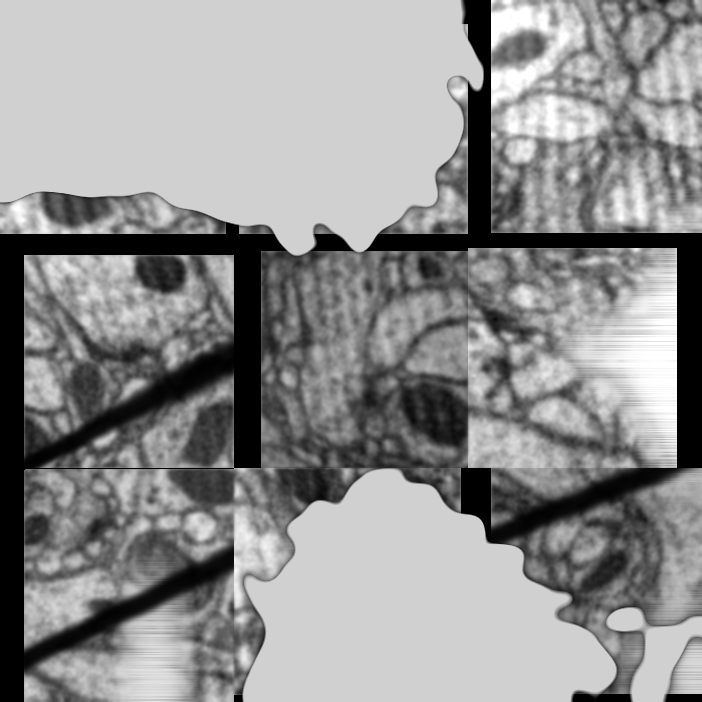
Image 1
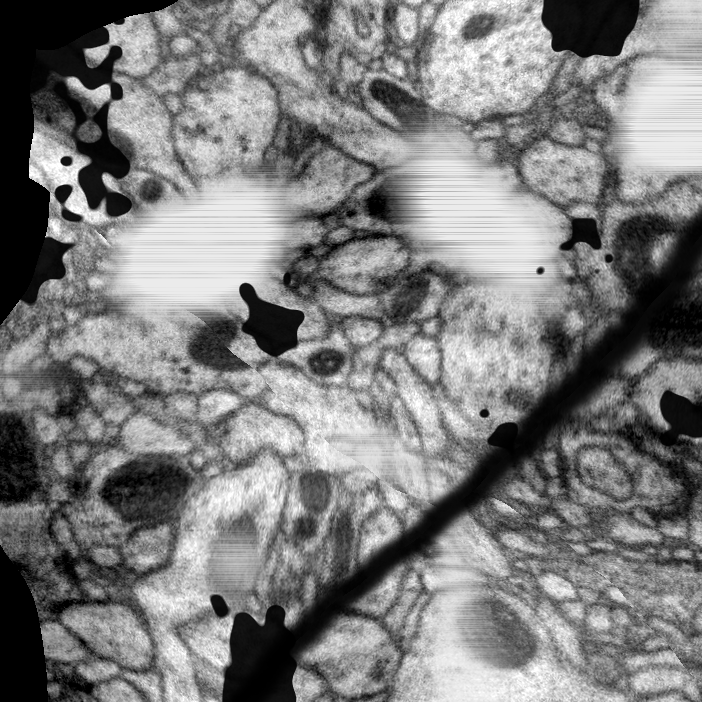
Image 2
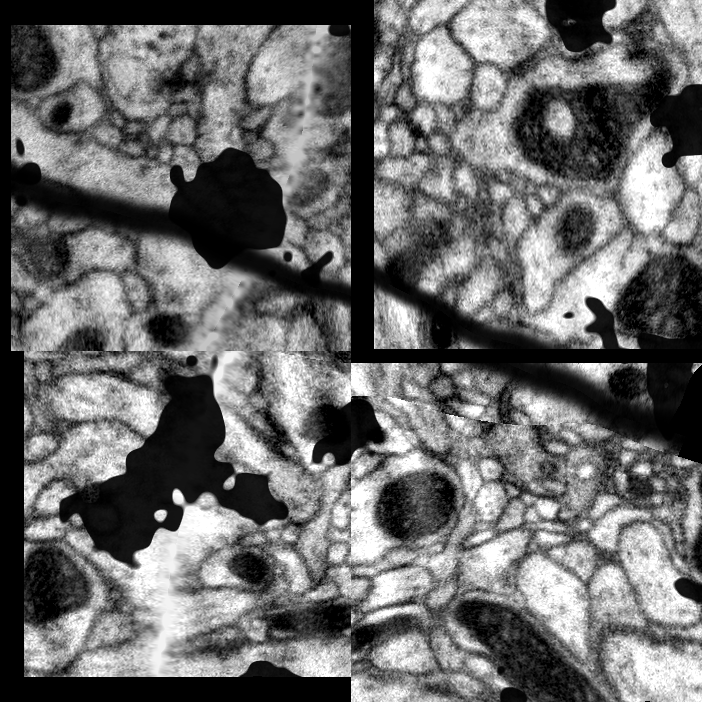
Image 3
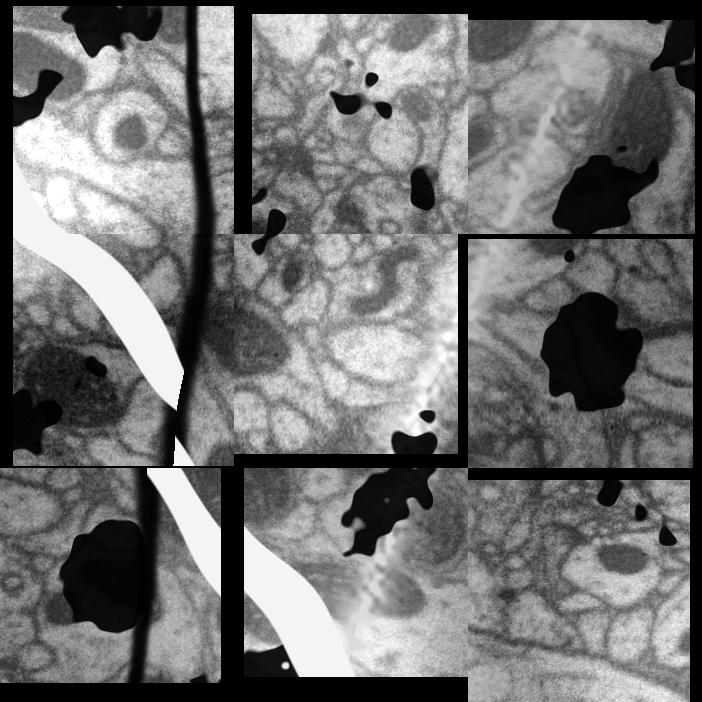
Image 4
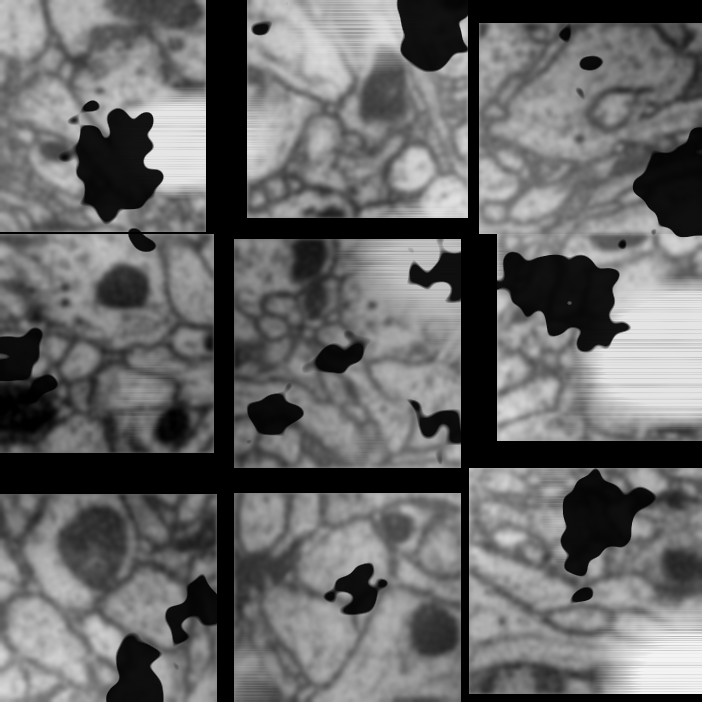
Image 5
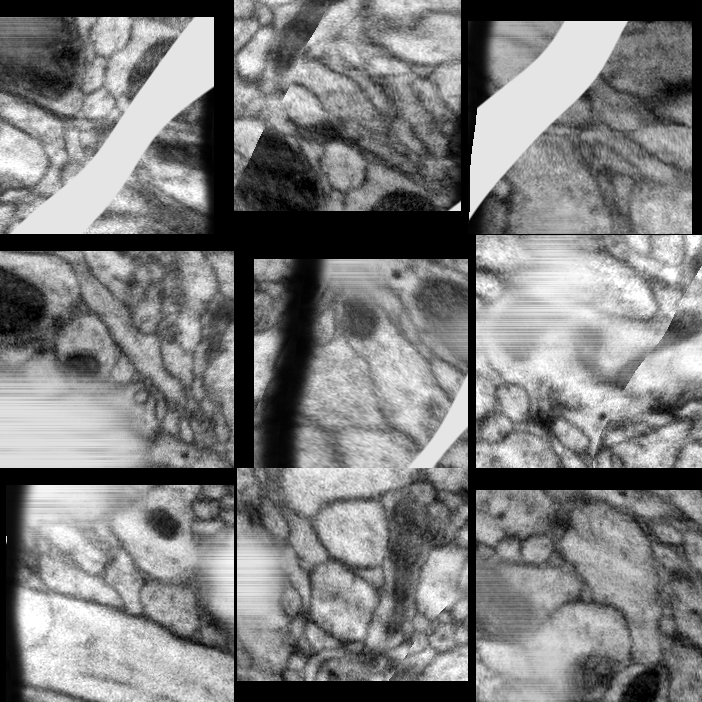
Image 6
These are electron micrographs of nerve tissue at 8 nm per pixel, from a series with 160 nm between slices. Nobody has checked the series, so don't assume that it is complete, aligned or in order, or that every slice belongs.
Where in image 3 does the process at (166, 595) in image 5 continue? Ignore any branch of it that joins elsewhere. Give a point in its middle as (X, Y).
(143, 409)

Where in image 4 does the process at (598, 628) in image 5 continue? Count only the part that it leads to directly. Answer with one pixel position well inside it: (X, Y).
(593, 623)

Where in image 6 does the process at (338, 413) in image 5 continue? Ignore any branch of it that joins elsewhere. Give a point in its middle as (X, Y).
(609, 550)

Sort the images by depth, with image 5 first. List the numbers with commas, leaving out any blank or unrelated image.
5, 2, 3, 1, 6, 4

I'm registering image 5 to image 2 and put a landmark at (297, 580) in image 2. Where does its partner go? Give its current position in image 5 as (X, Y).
(174, 526)

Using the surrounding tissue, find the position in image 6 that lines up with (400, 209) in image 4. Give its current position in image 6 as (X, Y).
(383, 618)

